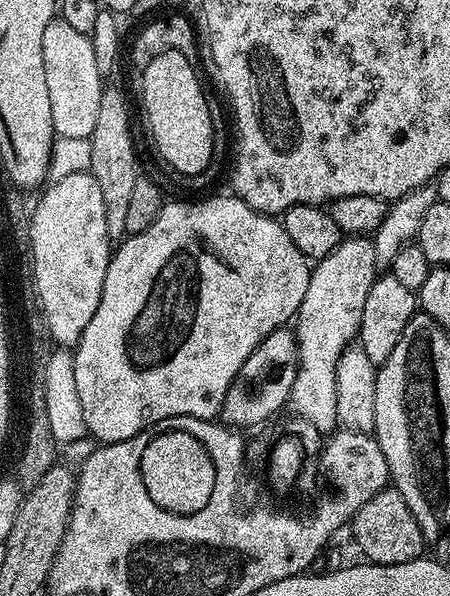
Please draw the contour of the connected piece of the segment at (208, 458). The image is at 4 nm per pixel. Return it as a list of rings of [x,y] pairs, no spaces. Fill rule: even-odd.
[[[156,431],[154,435],[147,441],[145,454],[141,454],[141,478],[149,498],[153,498],[157,506],[182,516],[205,510],[205,502],[213,498],[215,457],[207,453],[194,431]]]

